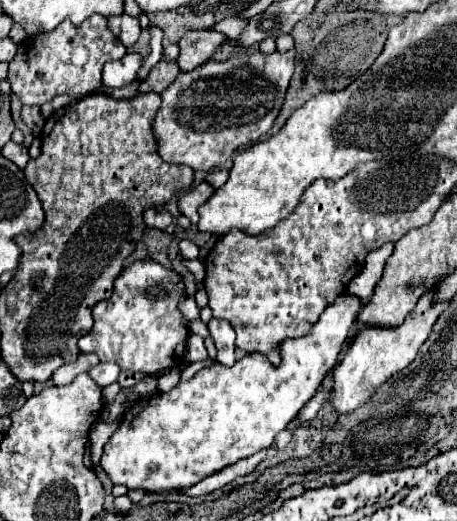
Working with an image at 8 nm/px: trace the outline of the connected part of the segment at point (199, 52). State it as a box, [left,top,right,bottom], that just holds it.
[176,30,226,72]

